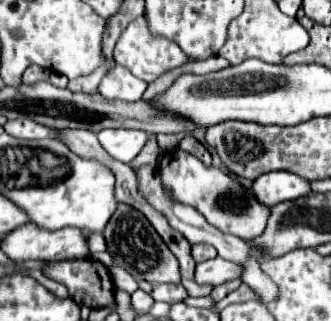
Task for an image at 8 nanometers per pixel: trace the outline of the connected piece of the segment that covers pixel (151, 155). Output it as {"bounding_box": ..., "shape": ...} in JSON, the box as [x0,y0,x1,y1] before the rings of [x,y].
{"bounding_box":[130,136,162,168],"shape":[[[148,136],[148,142],[146,142],[146,146],[142,148],[142,152],[130,162],[130,166],[132,168],[136,168],[136,166],[142,166],[142,164],[148,164],[148,166],[156,166],[156,162],[158,162],[158,156],[162,154],[162,150],[158,148],[158,144],[156,144],[156,136]]]}

